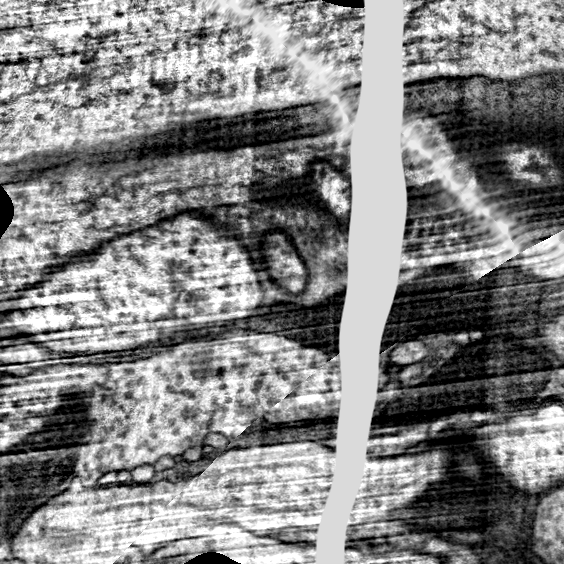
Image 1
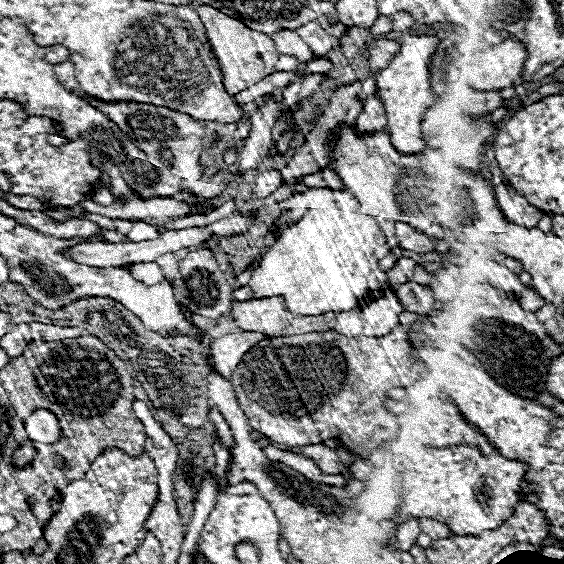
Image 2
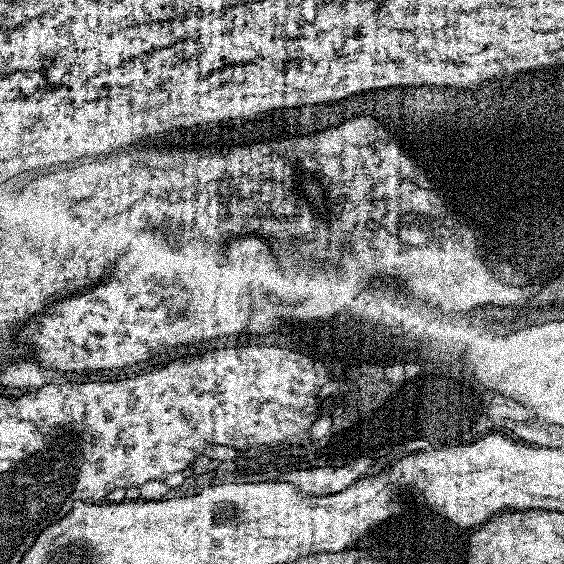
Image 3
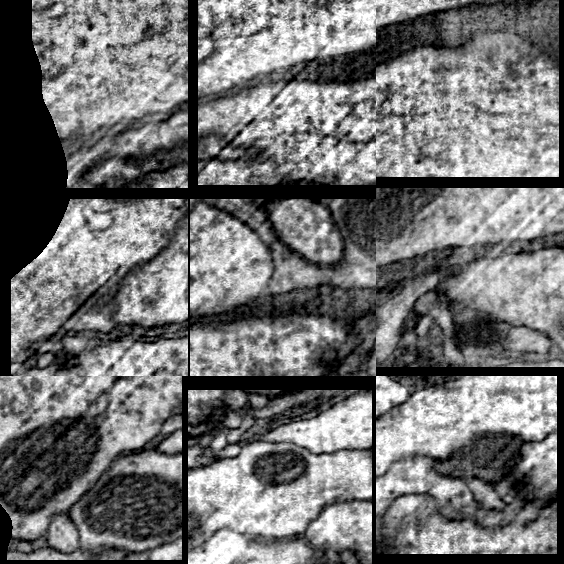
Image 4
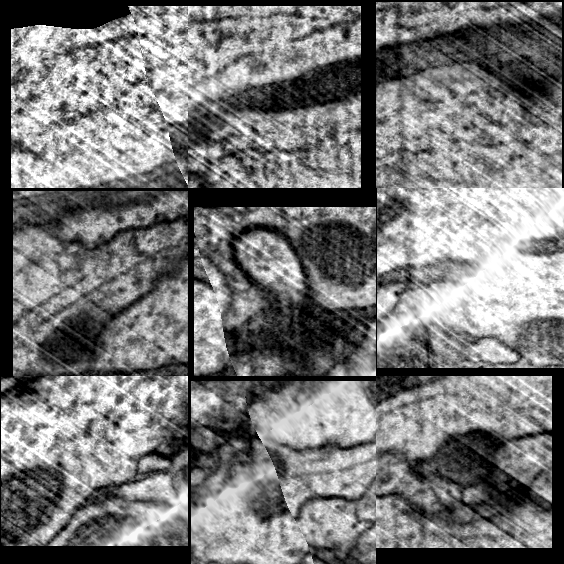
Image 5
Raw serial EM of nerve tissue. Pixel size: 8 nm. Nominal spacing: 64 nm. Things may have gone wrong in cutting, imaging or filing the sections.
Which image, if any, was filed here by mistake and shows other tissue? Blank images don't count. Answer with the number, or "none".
2

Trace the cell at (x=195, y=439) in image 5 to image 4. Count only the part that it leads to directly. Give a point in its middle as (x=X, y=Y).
(x=235, y=399)

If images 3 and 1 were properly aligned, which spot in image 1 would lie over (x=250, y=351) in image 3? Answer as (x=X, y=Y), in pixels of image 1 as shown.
(x=255, y=338)

